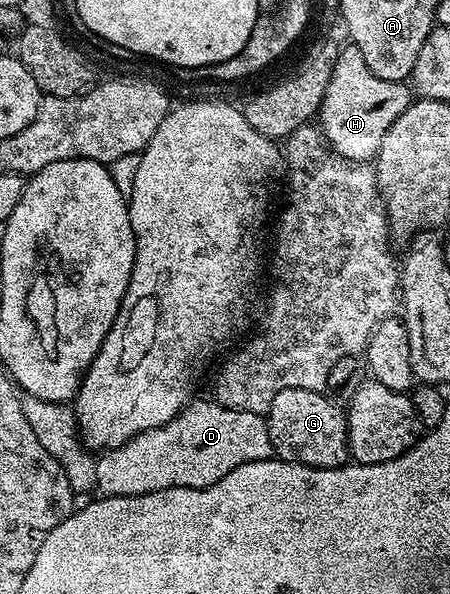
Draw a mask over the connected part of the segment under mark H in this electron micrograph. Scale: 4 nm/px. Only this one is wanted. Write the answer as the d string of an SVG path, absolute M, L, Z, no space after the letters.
M347 42L335 58L319 101L319 132L326 145L343 159L371 160L378 152L382 135L411 101L412 91L405 82L390 82L370 73L360 49Z

